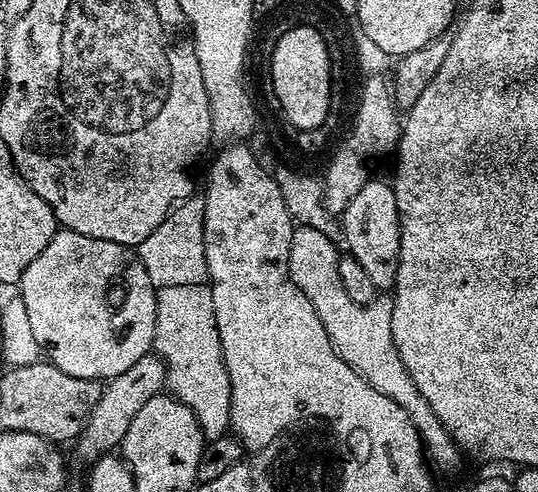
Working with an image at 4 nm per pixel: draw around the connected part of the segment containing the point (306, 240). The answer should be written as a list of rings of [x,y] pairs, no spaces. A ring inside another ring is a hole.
[[[307,225],[295,226],[292,235],[292,247],[288,251],[288,271],[292,283],[308,295],[316,315],[320,315],[320,323],[324,323],[324,331],[328,343],[380,395],[388,395],[392,403],[400,403],[404,411],[408,411],[410,422],[418,429],[422,436],[422,448],[433,466],[443,469],[446,473],[454,473],[462,465],[464,454],[458,448],[452,435],[436,419],[436,415],[428,407],[428,403],[416,391],[416,383],[412,383],[412,375],[408,375],[408,367],[400,360],[400,355],[392,339],[392,307],[393,300],[389,296],[380,295],[372,303],[361,305],[355,303],[344,291],[344,283],[340,283],[338,258],[340,250],[334,246],[335,238],[316,228]]]

